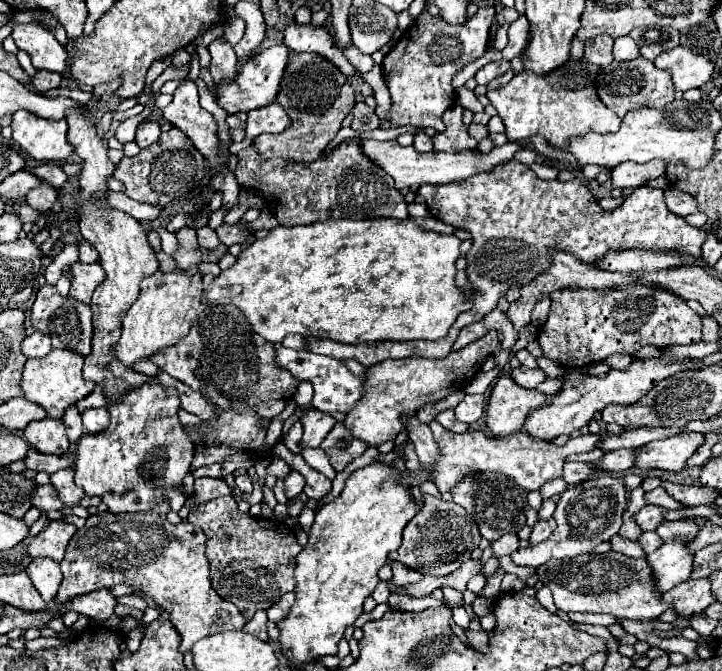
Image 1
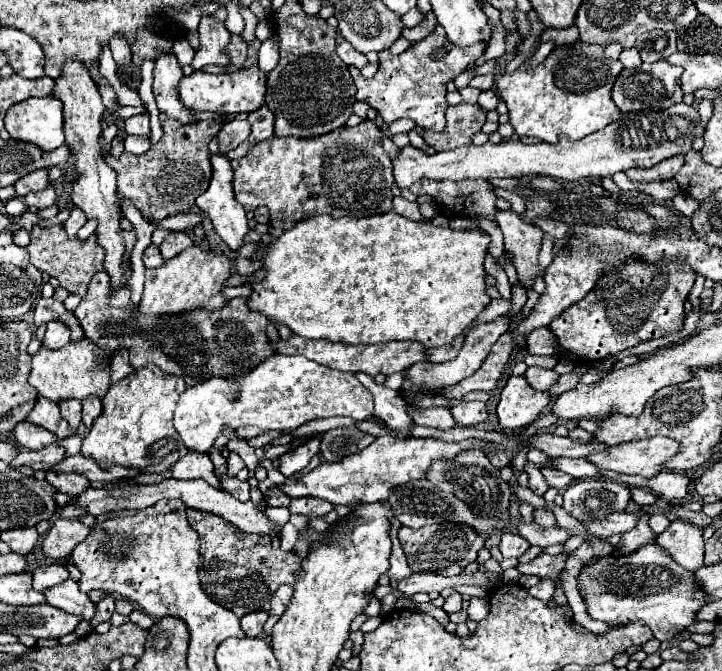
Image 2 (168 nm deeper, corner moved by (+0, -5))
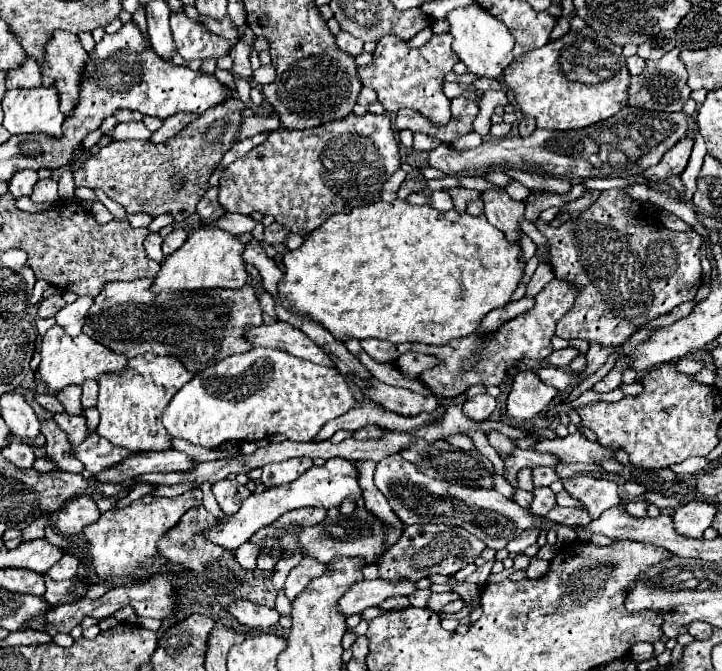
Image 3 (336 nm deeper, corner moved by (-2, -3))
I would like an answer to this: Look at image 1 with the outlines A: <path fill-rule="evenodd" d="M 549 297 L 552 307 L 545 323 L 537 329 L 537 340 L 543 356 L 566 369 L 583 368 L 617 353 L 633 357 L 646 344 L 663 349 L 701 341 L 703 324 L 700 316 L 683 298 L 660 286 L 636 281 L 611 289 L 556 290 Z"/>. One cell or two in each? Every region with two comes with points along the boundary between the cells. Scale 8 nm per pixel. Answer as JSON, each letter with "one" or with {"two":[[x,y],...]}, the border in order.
{"A":"one"}

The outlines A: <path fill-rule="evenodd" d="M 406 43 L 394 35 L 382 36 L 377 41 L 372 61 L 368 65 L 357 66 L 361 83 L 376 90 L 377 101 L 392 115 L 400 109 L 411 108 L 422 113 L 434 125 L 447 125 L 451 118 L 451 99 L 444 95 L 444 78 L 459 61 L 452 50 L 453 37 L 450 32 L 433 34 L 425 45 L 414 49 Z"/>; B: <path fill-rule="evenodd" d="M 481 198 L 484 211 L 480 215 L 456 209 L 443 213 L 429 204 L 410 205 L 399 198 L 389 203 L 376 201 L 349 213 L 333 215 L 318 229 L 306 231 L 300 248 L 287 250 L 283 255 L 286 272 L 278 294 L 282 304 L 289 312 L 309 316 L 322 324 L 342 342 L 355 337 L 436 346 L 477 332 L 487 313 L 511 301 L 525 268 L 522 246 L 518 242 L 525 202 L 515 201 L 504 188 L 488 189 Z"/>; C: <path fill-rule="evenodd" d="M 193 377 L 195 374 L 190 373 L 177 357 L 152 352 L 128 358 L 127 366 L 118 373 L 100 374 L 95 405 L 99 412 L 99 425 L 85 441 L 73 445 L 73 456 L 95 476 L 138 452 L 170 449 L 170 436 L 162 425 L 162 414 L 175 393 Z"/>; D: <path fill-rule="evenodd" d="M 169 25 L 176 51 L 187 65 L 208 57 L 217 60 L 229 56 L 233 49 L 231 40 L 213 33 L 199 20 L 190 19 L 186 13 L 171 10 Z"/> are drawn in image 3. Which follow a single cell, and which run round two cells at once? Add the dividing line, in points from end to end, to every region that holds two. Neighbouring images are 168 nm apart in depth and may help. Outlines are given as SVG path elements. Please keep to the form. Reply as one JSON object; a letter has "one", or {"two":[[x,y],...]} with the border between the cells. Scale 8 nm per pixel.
{"A":"one","B":{"two":[[482,214],[509,240],[517,242]]},"C":{"two":[[94,432],[97,432],[113,444],[125,447],[135,453]]},"D":"one"}

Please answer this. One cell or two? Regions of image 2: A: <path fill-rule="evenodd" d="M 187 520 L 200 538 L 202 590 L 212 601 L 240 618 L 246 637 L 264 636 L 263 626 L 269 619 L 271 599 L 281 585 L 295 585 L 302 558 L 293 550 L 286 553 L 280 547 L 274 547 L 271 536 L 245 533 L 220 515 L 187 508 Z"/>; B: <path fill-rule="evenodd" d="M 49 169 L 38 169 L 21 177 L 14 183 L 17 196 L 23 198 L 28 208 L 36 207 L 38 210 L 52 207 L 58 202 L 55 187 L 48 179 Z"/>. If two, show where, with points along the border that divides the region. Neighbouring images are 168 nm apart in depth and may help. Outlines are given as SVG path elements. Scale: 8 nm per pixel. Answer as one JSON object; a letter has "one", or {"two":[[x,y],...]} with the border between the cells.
{"A":{"two":[[268,612],[266,610],[254,610],[247,612],[240,618]]},"B":{"two":[[51,184],[42,190],[27,192],[22,197]]}}

